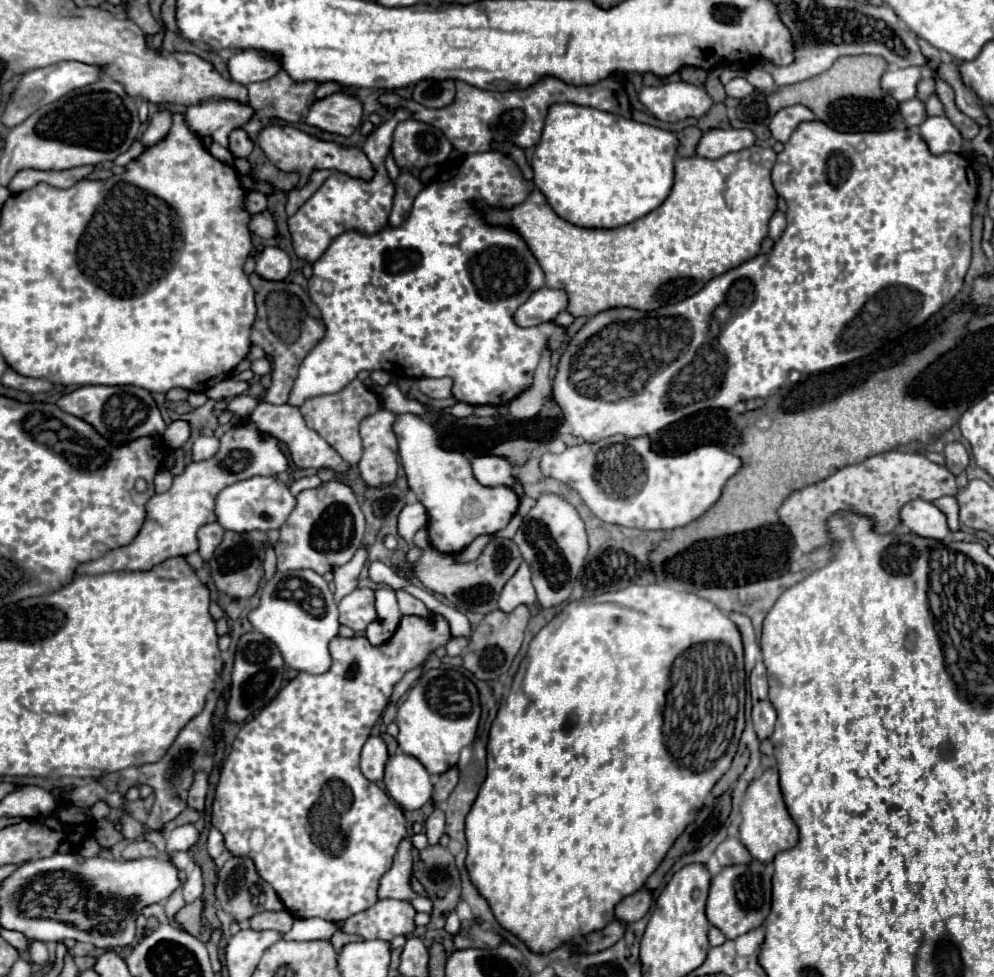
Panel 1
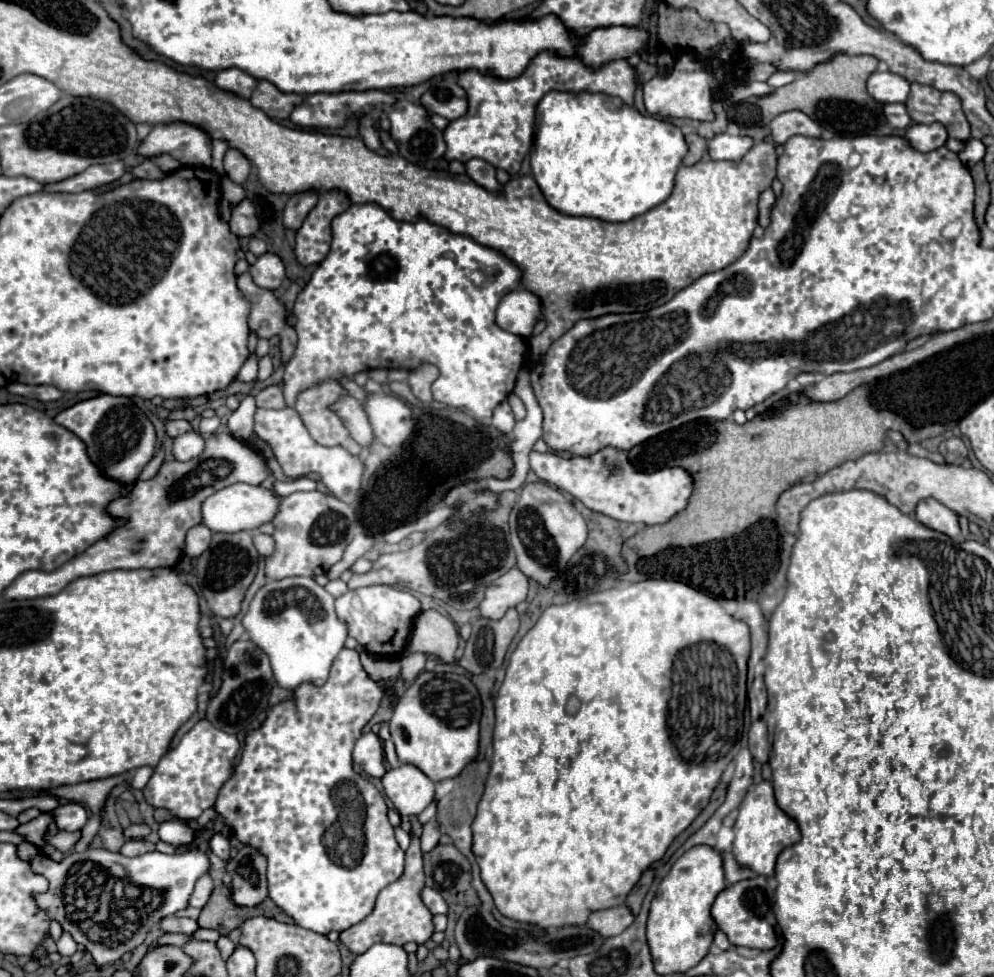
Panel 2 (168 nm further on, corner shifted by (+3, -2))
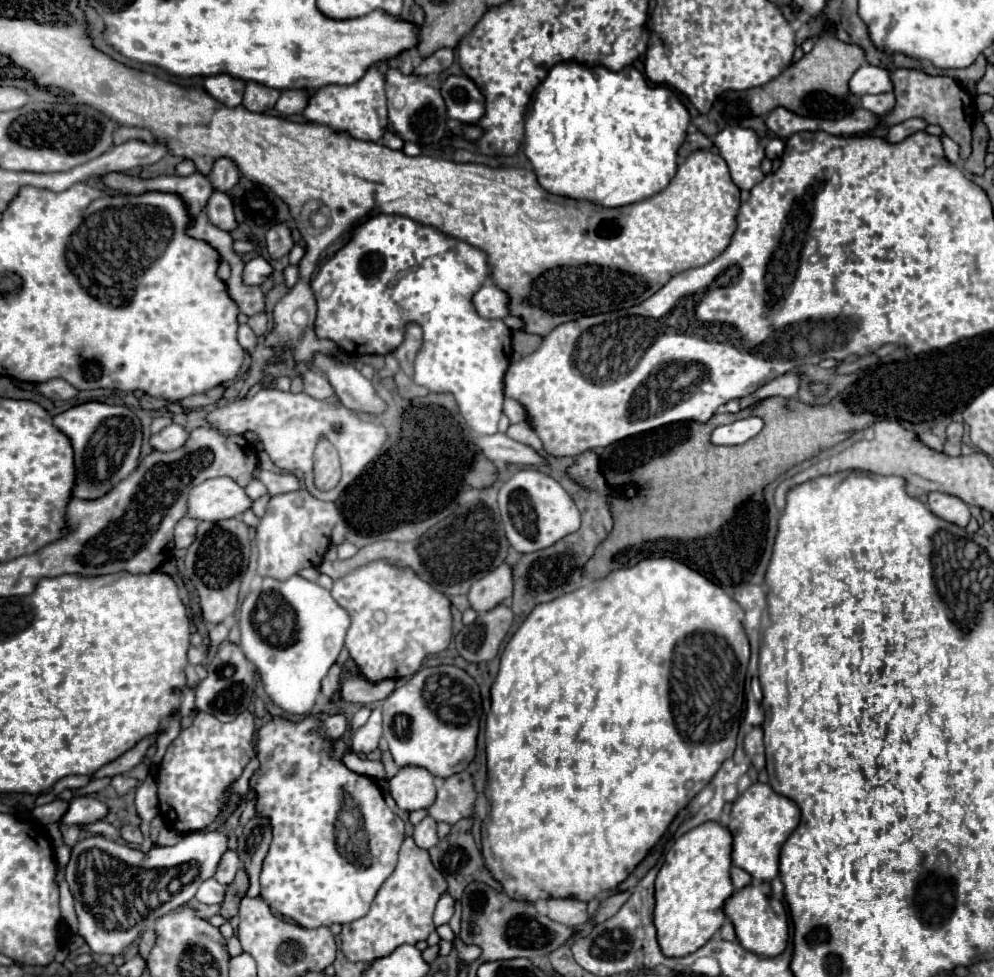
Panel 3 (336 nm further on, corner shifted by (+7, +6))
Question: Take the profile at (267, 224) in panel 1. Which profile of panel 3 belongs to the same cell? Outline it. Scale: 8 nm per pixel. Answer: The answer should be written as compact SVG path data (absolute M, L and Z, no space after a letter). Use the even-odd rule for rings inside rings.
M214 190L212 197L206 203L206 215L208 221L224 231L232 231L236 229L236 219L234 219L234 209L232 209L232 201L226 193Z

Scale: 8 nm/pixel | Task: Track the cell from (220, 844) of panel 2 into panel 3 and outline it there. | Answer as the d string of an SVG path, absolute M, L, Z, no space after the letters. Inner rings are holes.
M226 851L224 857L222 857L222 861L220 861L220 865L218 865L218 871L216 871L214 879L220 881L220 883L224 883L224 885L230 885L234 881L234 875L236 875L238 867L240 867L238 855L234 851Z

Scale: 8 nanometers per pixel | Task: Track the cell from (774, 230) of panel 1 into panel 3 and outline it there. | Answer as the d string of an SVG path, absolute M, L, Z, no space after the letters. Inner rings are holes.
M726 127L714 137L714 147L724 157L734 185L740 189L754 187L764 179L760 163L764 159L764 145L752 129Z

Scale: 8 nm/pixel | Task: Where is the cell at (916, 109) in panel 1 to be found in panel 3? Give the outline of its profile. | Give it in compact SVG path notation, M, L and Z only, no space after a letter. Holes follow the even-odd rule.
M880 93L880 95L864 95L860 99L860 105L876 115L884 115L888 113L892 107L894 107L896 99L894 99L894 93Z

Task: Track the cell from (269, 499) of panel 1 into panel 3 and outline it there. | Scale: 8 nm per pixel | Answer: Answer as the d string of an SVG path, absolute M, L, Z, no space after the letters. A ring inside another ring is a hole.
M230 477L206 479L190 489L188 515L196 521L222 521L244 513L252 505L244 489Z

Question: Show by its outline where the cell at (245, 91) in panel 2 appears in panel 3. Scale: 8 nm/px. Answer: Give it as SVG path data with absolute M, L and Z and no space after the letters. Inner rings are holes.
M214 75L206 77L204 89L226 107L238 107L244 95L244 81L234 79L230 75Z

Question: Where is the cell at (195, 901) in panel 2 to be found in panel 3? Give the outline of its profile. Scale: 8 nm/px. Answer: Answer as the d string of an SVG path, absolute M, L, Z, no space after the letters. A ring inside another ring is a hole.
M208 879L200 885L200 889L196 891L196 899L200 903L206 903L206 905L214 905L214 903L222 903L226 895L226 887L220 885L216 879Z

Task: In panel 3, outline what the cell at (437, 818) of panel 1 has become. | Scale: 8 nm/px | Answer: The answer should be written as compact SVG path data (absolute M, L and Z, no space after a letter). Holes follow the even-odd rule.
M424 817L416 827L414 827L414 835L412 835L414 843L420 849L430 849L434 847L434 843L438 843L438 835L436 835L436 821L430 817Z

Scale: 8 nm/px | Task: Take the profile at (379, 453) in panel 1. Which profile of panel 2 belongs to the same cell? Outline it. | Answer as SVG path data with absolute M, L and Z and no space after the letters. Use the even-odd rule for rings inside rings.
M342 397L334 407L332 407L342 423L348 427L352 439L360 443L362 447L370 447L374 441L374 431L370 427L370 419L366 419L366 411L362 411L362 403L354 397Z

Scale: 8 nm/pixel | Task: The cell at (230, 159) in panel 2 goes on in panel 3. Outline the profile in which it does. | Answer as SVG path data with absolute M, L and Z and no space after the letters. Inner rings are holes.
M218 159L212 167L212 171L208 173L212 187L222 193L228 193L238 183L238 177L240 177L240 173L230 159Z

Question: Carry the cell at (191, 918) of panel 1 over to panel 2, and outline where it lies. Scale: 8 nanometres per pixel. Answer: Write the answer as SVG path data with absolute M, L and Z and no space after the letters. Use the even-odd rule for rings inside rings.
M216 887L210 895L210 903L202 907L198 917L198 927L204 929L216 929L220 935L228 935L232 929L236 929L242 923L244 909L236 907L228 899L228 889Z

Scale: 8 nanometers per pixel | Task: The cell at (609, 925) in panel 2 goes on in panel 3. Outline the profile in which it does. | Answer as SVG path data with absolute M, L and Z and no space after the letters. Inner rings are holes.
M550 897L546 901L548 905L548 917L554 919L556 923L568 925L568 927L578 927L588 921L586 913L586 903L578 899L554 899Z

